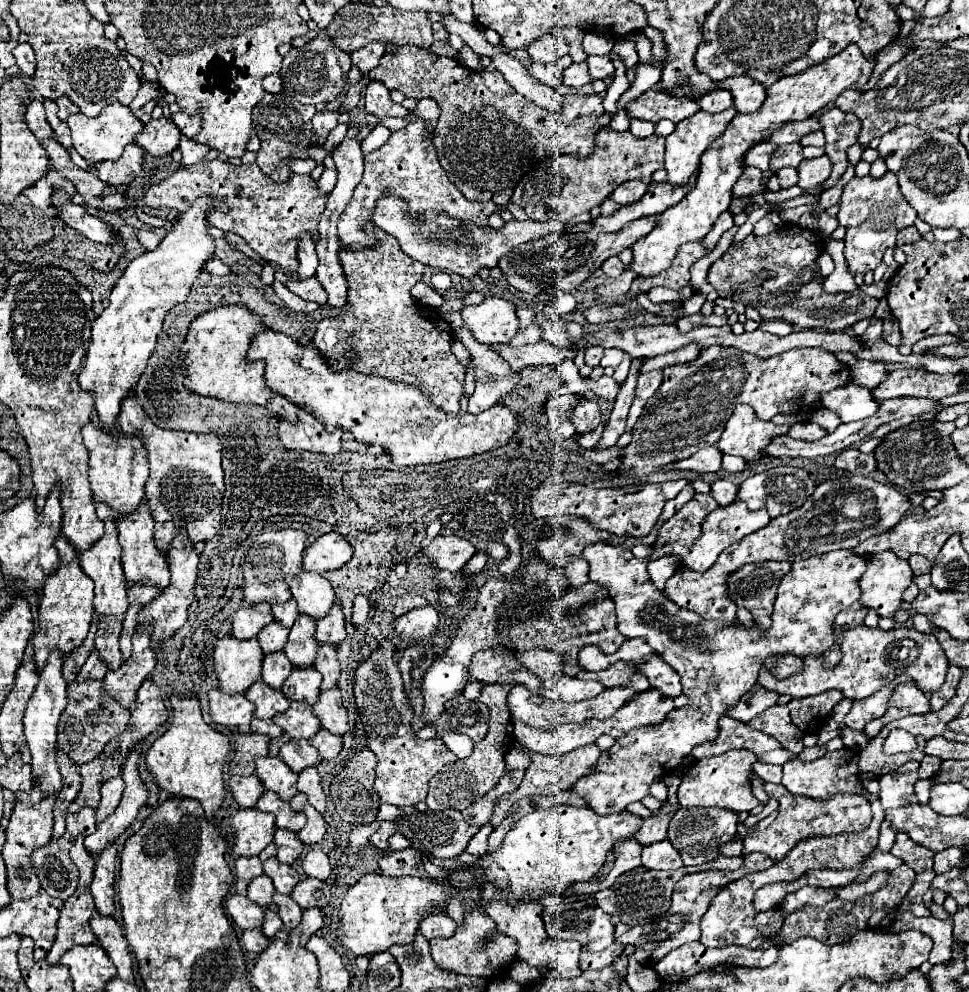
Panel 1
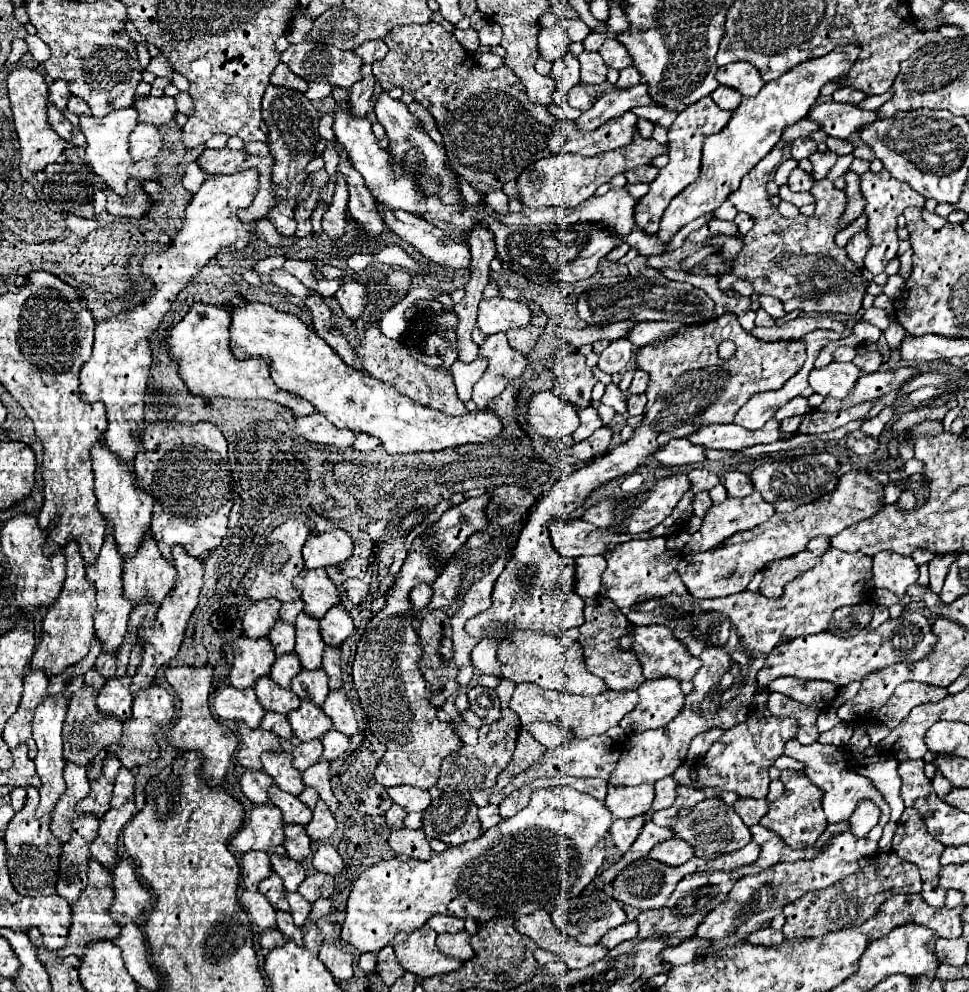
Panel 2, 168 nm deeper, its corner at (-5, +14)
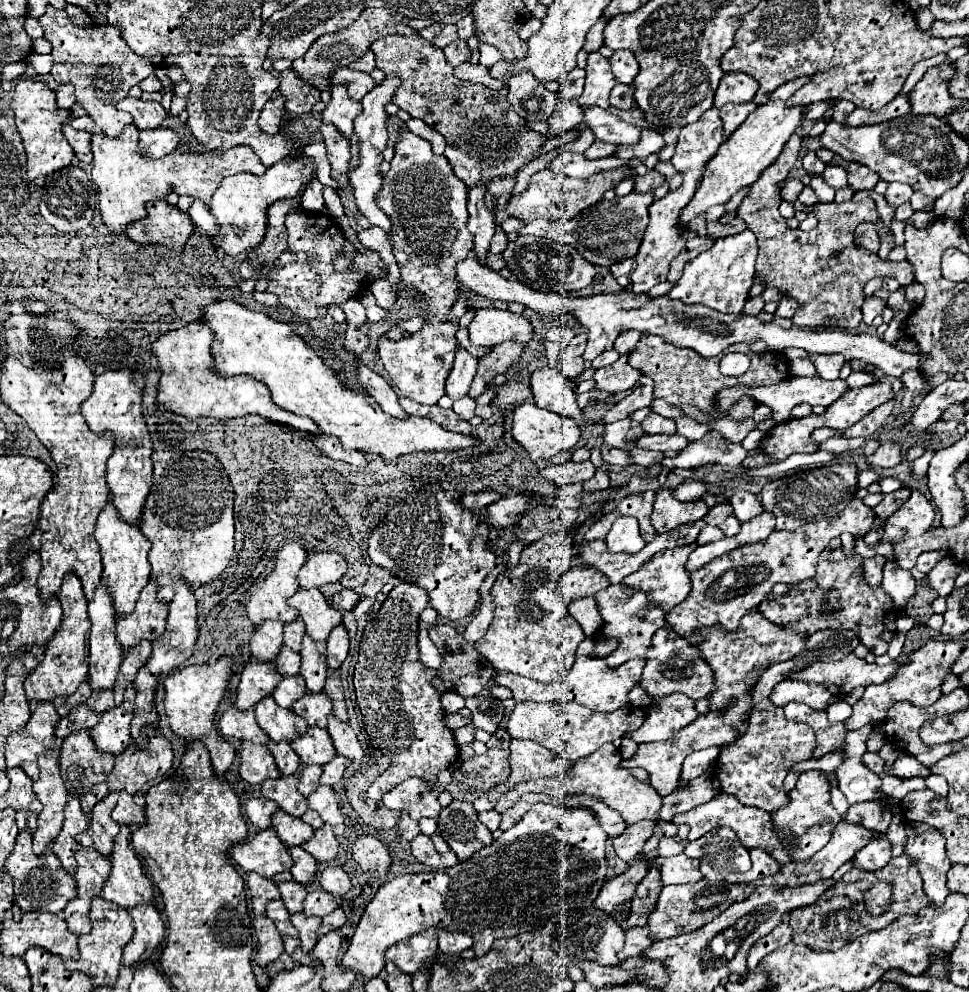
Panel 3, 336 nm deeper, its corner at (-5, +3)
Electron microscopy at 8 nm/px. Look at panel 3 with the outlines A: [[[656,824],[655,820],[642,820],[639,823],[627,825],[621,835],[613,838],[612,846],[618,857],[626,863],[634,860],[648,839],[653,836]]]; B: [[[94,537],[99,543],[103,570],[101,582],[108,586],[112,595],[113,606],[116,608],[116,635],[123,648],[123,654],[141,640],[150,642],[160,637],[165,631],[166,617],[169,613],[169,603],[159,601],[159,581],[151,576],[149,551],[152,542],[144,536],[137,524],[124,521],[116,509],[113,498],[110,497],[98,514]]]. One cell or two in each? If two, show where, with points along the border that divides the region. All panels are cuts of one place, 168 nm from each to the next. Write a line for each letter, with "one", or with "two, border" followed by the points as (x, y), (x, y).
A: one
B: two, border (151, 576), (139, 592), (131, 611), (117, 618)

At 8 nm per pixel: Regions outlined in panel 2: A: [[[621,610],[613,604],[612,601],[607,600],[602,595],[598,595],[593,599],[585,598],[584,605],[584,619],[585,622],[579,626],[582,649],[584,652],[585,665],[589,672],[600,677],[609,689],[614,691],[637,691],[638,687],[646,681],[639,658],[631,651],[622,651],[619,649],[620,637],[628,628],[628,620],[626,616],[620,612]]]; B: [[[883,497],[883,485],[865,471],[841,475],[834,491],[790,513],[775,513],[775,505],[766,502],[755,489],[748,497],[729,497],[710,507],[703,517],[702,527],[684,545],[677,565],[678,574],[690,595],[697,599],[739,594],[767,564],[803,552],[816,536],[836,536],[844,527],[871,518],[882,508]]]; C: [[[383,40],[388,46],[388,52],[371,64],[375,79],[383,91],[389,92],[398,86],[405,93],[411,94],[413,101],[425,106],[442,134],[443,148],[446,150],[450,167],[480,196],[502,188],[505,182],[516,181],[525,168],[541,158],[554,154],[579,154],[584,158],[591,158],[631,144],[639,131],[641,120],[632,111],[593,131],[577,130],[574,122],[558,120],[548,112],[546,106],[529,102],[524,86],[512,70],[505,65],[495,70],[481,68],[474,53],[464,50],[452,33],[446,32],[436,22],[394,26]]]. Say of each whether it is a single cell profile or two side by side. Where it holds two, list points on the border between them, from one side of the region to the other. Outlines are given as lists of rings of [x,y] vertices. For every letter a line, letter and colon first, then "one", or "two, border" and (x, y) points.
A: one
B: two, border (774, 512), (769, 518), (754, 528), (733, 533), (710, 549), (692, 554), (682, 554)
C: one

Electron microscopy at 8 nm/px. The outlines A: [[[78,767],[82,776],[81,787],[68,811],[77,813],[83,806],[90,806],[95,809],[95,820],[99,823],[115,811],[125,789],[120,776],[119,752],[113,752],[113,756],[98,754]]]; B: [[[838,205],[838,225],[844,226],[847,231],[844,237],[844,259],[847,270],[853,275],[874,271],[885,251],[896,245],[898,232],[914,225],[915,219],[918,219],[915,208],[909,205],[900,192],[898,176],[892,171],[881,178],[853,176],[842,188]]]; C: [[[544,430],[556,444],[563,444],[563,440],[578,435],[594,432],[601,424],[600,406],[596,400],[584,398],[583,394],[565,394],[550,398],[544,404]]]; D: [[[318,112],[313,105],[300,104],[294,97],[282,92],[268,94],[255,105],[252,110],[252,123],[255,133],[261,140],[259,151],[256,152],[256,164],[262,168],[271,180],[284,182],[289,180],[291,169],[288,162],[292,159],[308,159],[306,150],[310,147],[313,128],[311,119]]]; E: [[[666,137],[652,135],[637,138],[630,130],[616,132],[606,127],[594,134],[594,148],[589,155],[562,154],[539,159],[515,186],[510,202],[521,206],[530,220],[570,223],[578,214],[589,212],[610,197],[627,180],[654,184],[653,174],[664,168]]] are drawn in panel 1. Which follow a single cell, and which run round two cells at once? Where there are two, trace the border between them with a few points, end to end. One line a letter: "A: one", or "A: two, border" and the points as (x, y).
A: two, border (119, 776), (109, 777), (100, 786), (100, 797), (98, 803), (93, 808)
B: one
C: two, border (584, 398), (574, 408), (571, 416), (576, 431)
D: one
E: one

